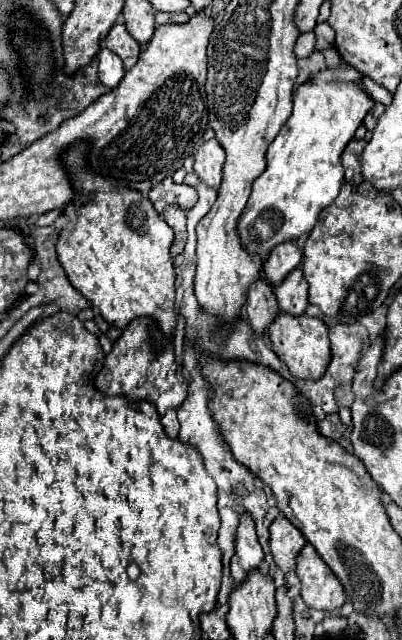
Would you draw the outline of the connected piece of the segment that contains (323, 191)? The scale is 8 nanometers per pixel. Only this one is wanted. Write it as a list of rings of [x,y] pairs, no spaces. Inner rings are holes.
[[[341,64],[337,70],[317,72],[311,82],[305,82],[295,90],[293,114],[283,124],[277,138],[269,144],[267,168],[253,182],[253,192],[239,218],[237,230],[241,244],[249,254],[271,254],[263,264],[263,274],[271,286],[279,286],[281,280],[285,280],[299,266],[303,252],[299,250],[297,242],[291,240],[299,240],[313,230],[315,222],[319,220],[319,212],[335,202],[343,186],[345,170],[341,164],[341,154],[375,104],[359,80],[361,74],[347,64]],[[267,210],[281,212],[283,224],[277,228],[273,238],[255,242],[251,238],[253,224]]]

